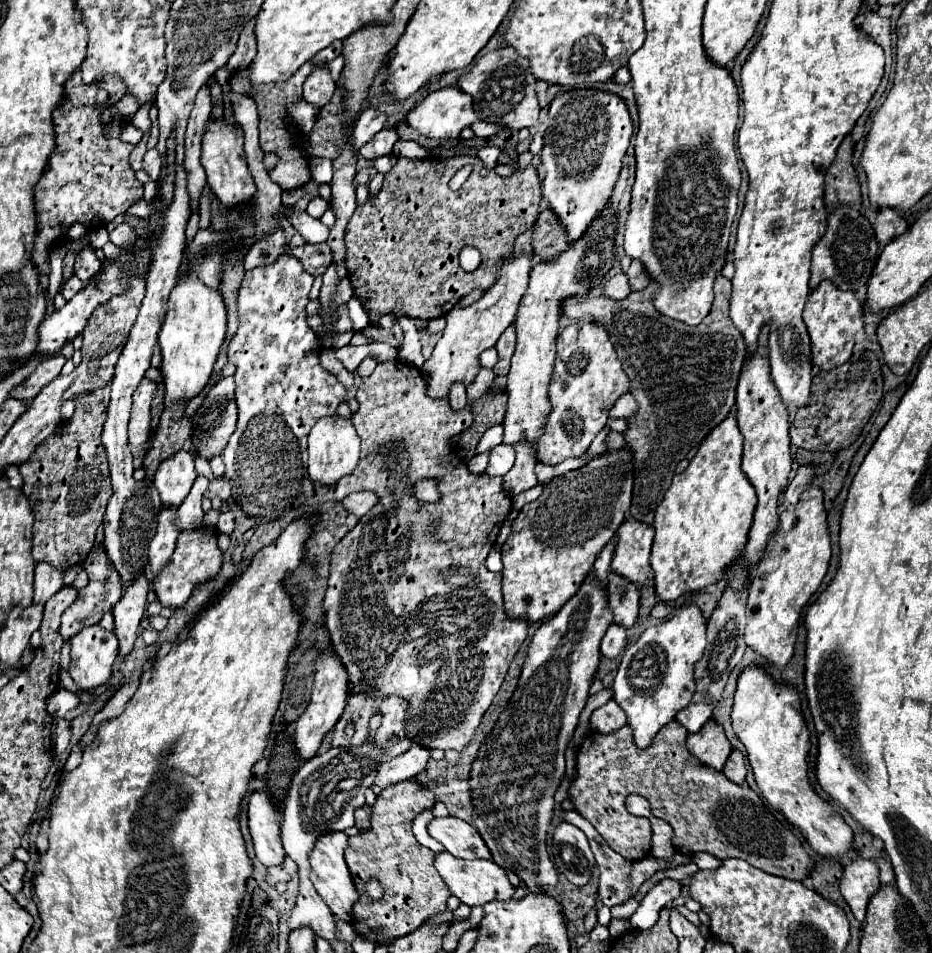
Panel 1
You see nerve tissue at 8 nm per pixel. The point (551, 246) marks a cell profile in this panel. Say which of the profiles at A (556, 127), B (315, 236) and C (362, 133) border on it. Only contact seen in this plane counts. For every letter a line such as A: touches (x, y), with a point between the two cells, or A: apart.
A: touches (558, 220)
B: apart
C: apart

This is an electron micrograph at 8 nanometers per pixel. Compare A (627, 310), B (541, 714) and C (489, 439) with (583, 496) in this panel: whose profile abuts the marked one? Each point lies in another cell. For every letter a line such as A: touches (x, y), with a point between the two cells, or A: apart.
A: touches (633, 477)
B: touches (568, 599)
C: apart

